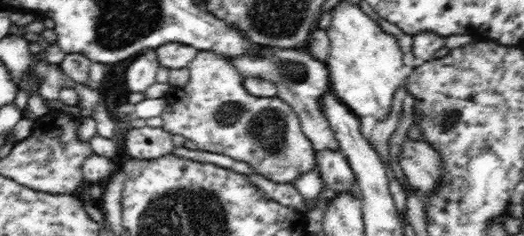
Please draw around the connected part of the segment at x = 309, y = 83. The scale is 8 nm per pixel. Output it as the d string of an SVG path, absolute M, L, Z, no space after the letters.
M280 47L268 49L263 55L248 51L239 57L228 57L227 59L243 77L255 76L276 85L277 96L292 107L299 116L302 132L305 133L317 152L322 149L340 148L340 143L336 141L334 131L331 129L324 111L322 111L322 105L320 105L322 96L331 90L328 67L325 63L316 60L308 50Z

